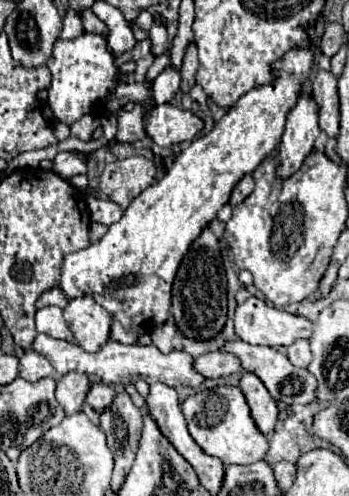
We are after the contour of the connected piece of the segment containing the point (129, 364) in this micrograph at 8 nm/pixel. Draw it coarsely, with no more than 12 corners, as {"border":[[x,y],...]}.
{"border":[[46,335],[32,349],[60,375],[200,387],[184,349],[108,341],[96,353]]}

